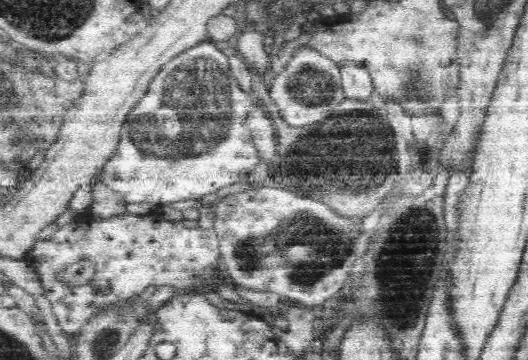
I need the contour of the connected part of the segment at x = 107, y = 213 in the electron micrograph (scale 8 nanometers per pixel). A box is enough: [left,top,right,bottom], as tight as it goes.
[86,181,127,220]

